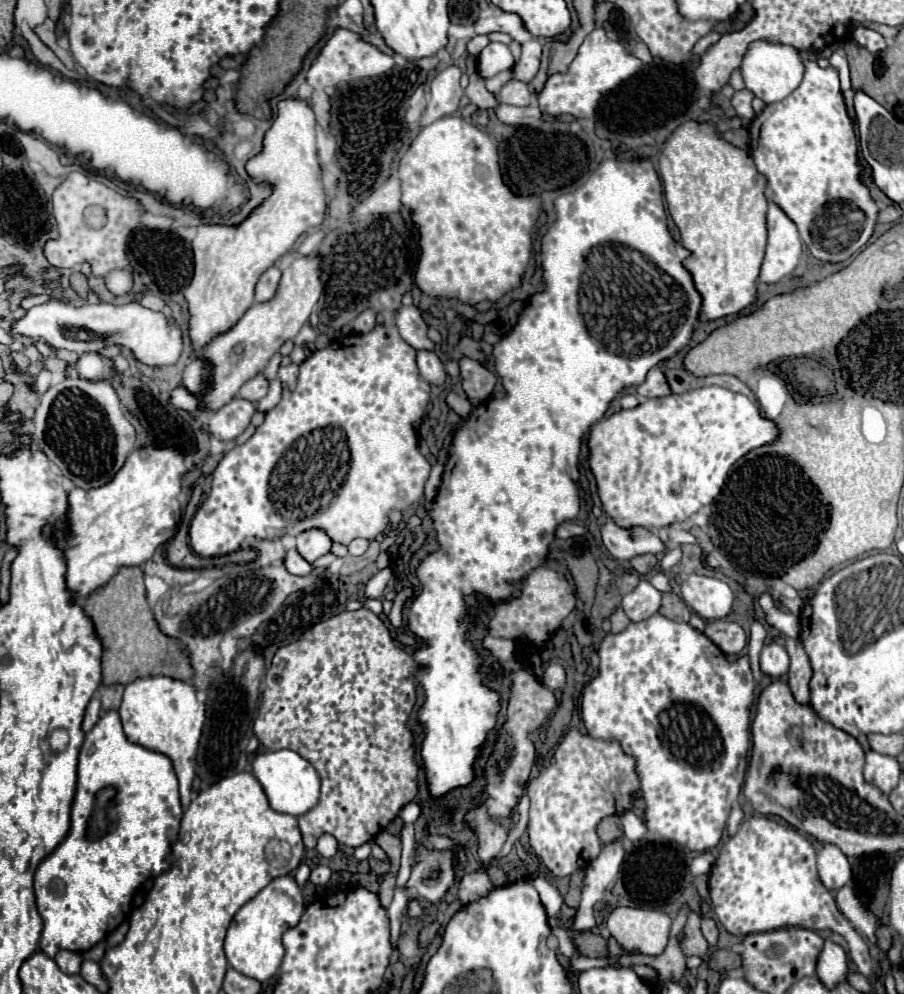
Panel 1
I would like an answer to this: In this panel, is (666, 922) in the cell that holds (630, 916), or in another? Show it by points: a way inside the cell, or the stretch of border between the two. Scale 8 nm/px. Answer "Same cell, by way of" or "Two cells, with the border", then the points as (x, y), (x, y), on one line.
Same cell, by way of (648, 914)

